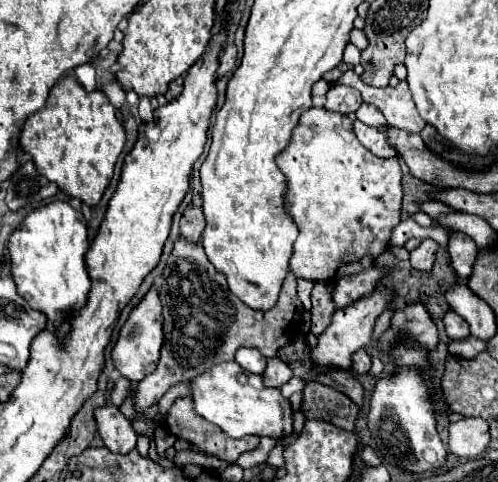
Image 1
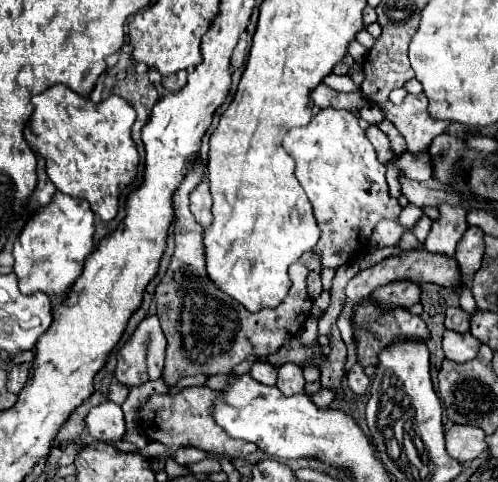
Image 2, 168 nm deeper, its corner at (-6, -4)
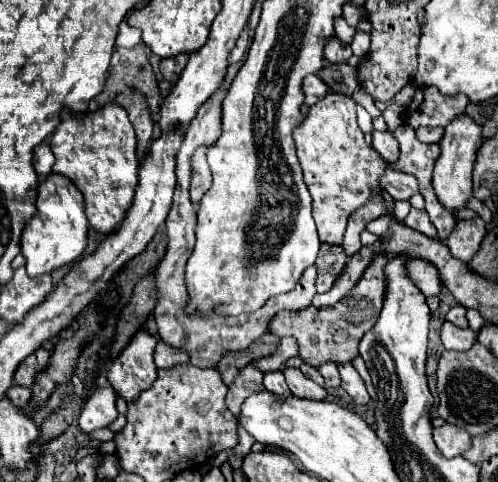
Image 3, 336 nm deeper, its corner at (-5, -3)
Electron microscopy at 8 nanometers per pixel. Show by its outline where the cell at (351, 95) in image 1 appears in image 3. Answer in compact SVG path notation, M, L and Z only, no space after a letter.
M306 75L302 81L302 91L304 91L304 103L314 105L320 97L324 97L328 89L316 75Z

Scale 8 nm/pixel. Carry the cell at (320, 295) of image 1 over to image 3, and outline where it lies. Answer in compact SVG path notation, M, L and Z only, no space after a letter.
M322 243L320 253L318 253L318 261L316 261L316 267L318 267L318 281L316 281L318 293L324 293L334 285L334 281L338 279L340 271L346 265L346 261L348 261L348 257L346 257L342 245Z

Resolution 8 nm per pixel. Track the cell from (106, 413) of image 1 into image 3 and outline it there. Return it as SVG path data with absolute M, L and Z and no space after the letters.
M110 385L96 389L96 391L88 397L88 401L86 401L86 405L84 405L84 409L82 409L80 417L78 417L80 429L90 433L90 431L102 429L102 427L106 427L108 423L112 423L112 421L118 417L116 397L118 397L118 395L114 393L114 389L112 389Z

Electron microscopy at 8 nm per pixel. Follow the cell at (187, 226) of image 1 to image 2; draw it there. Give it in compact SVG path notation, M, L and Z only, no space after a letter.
M199 184L193 192L191 192L191 212L195 216L195 220L203 226L209 228L213 222L213 214L211 214L211 194L209 194L209 184Z

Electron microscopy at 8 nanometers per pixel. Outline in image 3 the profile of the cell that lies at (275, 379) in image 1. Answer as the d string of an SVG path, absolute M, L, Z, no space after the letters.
M284 369L286 383L290 391L300 397L300 399L310 399L310 401L324 401L326 399L326 389L316 385L312 379L304 377L300 369Z

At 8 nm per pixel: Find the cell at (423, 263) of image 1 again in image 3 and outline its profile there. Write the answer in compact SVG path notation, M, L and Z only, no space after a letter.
M464 113L454 117L454 121L450 121L450 125L446 125L446 129L444 129L444 137L440 141L442 153L434 167L432 187L438 195L438 199L442 201L442 205L450 213L454 213L456 209L462 209L466 205L466 201L472 197L472 167L476 161L476 151L480 147L480 131L482 131L482 127L476 125L472 121L472 117L468 117Z

